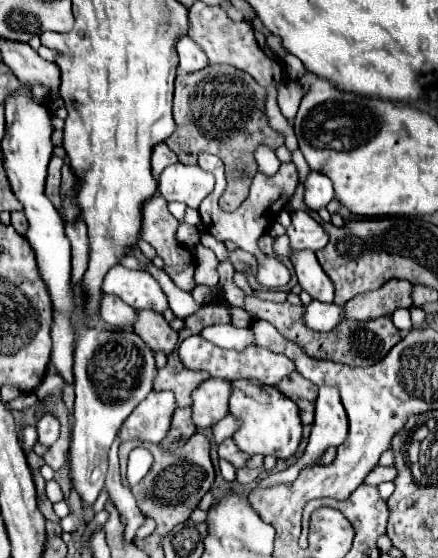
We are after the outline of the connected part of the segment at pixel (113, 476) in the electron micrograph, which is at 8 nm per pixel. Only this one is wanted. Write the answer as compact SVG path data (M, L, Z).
M118 435L116 436L113 446L109 450L109 470L107 470L107 480L105 480L105 488L109 492L115 508L119 510L121 516L125 516L127 520L127 528L125 528L125 540L131 542L135 538L137 528L143 524L145 516L139 512L137 504L135 504L135 496L131 494L129 488L121 486L119 480L119 450L120 441Z

